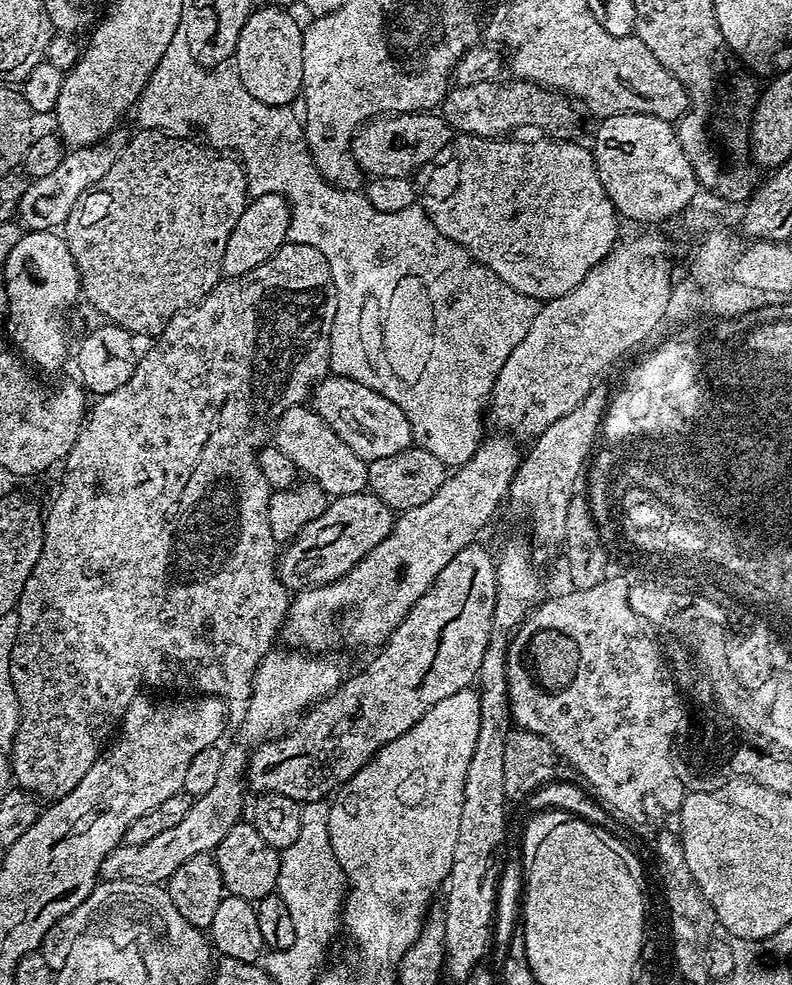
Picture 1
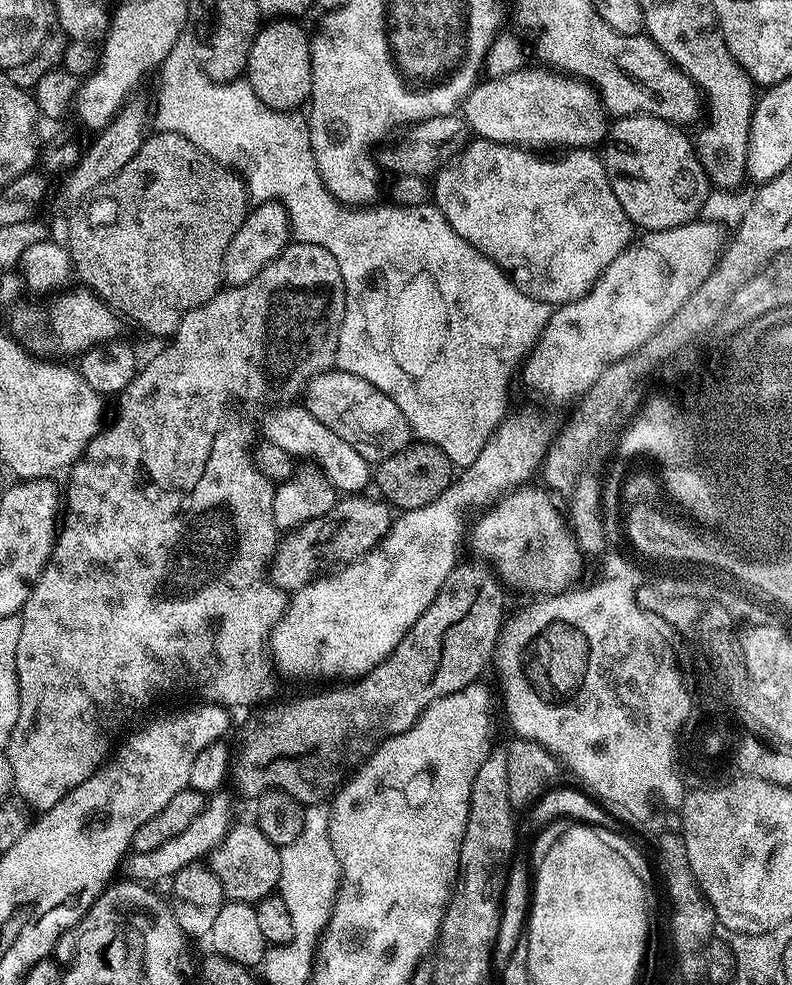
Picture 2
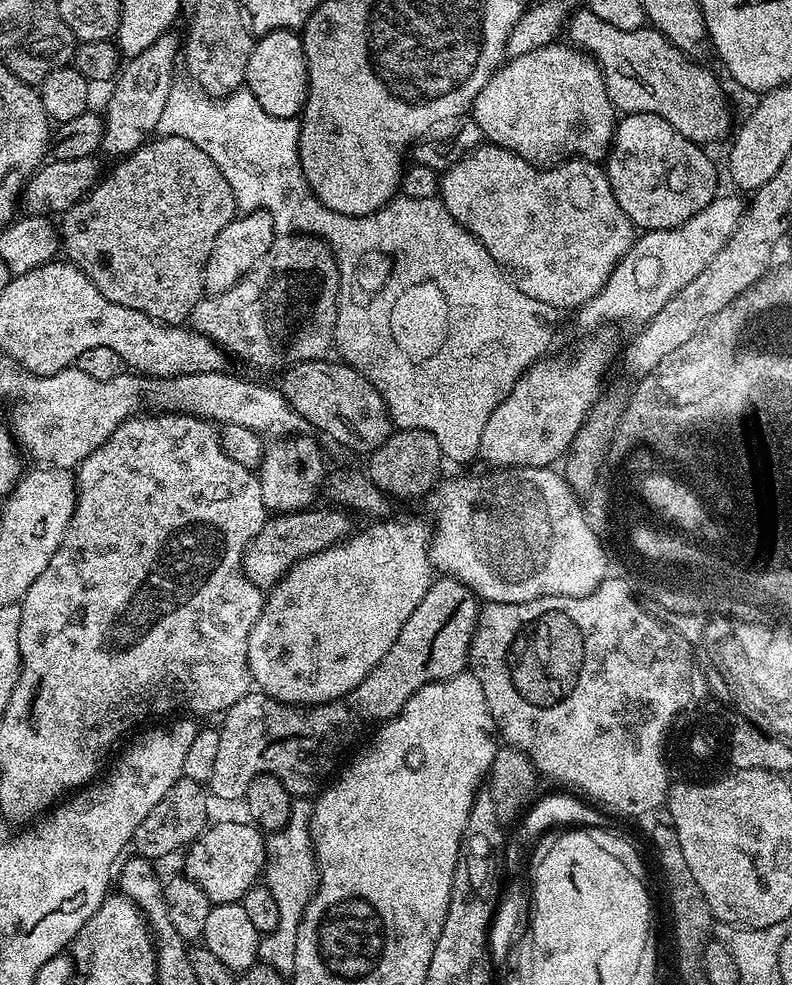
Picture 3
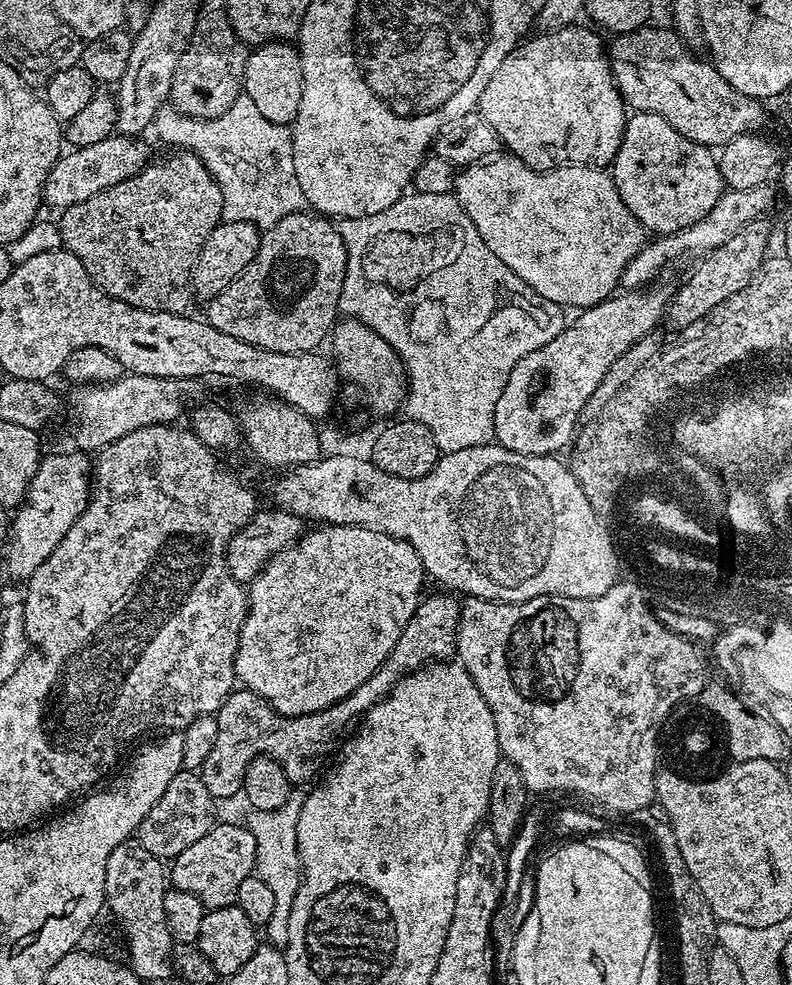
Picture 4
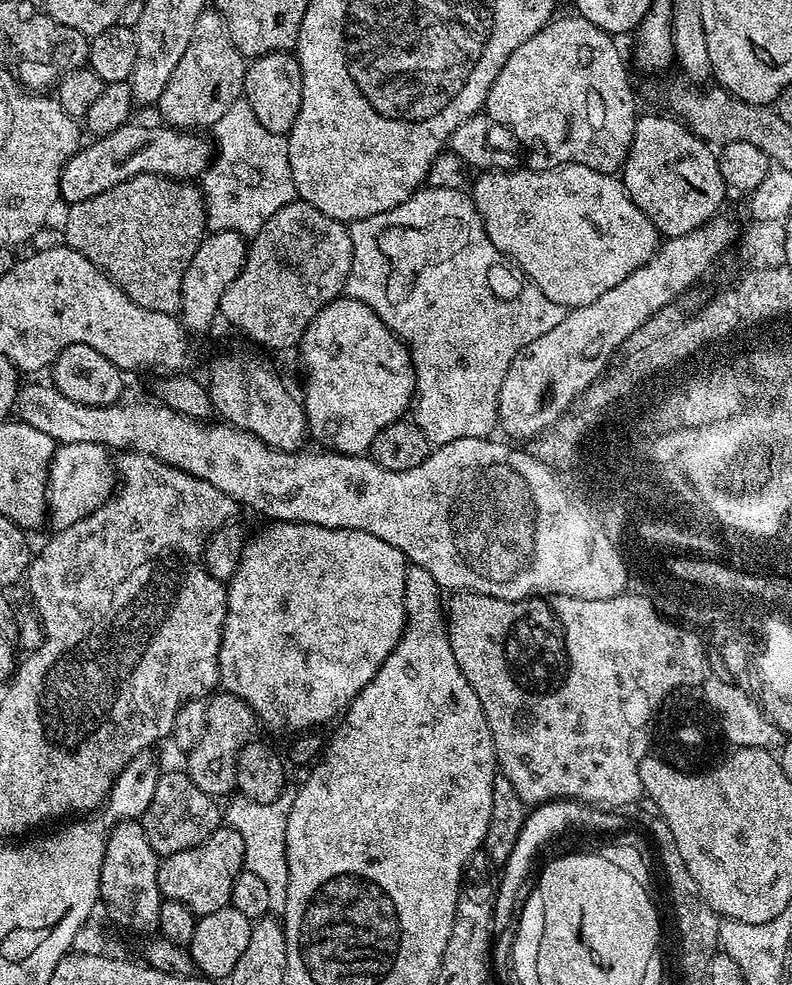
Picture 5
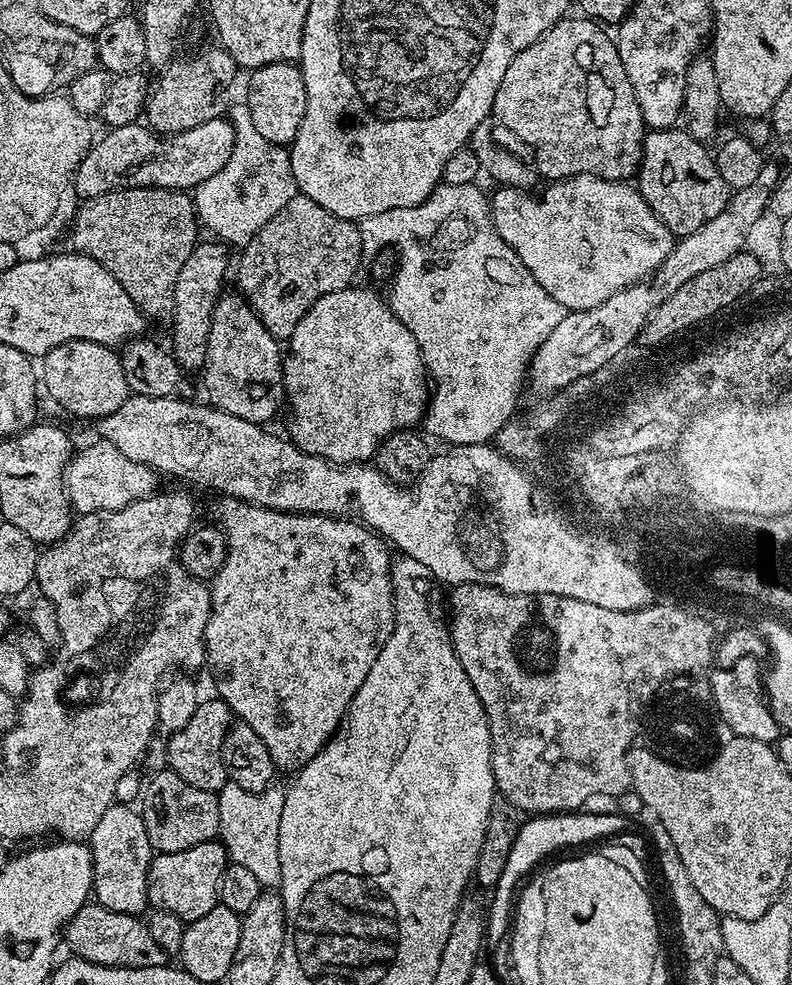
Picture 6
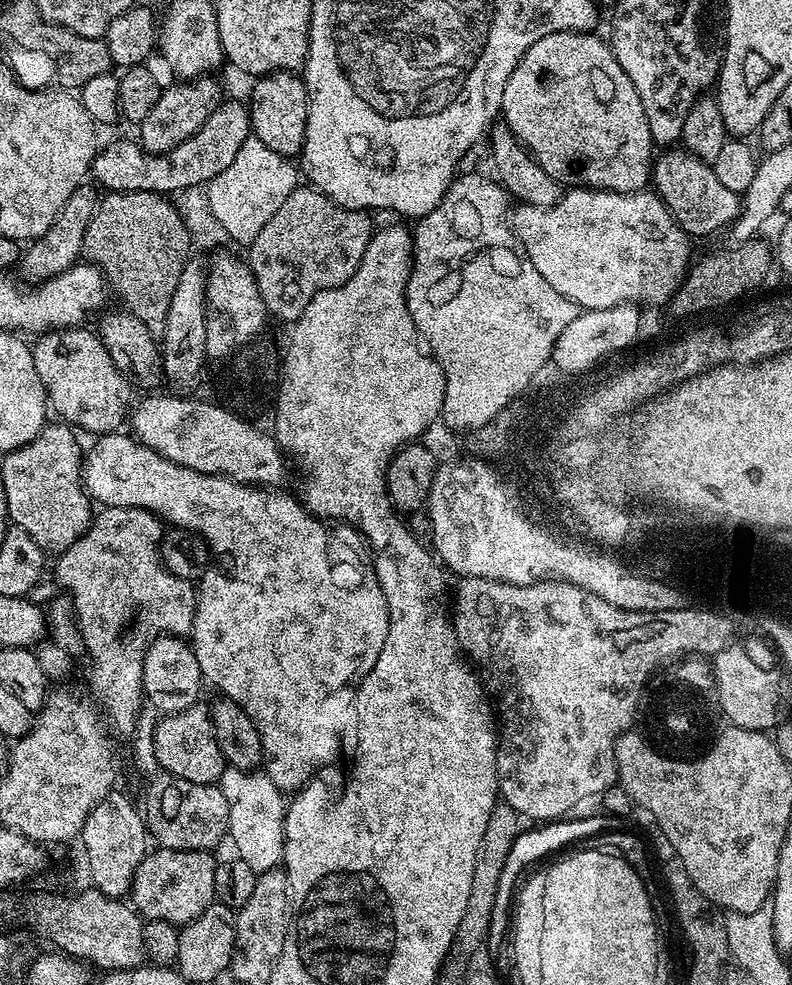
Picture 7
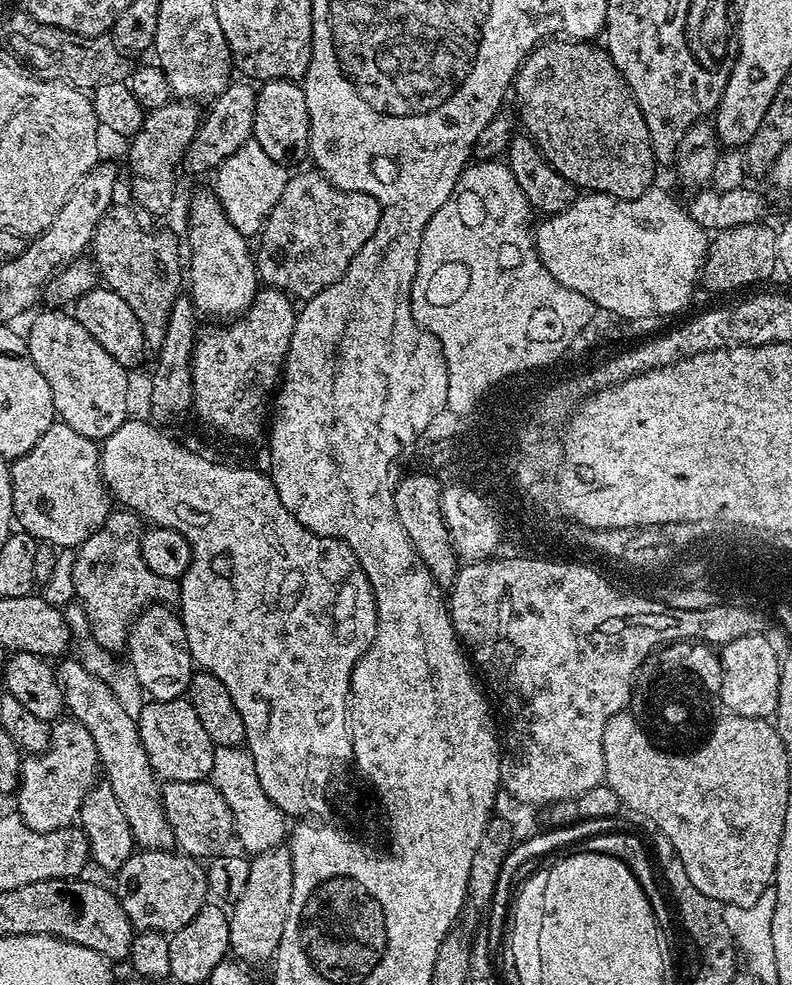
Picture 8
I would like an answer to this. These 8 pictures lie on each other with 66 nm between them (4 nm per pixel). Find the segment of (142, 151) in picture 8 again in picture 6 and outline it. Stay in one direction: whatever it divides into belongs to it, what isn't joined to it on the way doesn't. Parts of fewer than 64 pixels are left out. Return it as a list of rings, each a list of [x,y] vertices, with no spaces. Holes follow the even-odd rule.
[[[204,48],[185,60],[180,59],[173,59],[159,73],[160,81],[157,84],[155,81],[146,105],[147,127],[162,136],[175,136],[182,130],[202,126],[202,122],[210,122],[210,118],[224,116],[230,108],[228,95],[232,92],[238,66],[225,48]]]

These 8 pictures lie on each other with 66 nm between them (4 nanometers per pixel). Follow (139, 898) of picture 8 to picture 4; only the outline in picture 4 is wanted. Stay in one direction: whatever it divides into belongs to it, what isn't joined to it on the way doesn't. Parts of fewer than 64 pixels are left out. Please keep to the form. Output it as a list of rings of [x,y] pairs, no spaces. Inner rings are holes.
[[[216,822],[208,834],[198,839],[198,842],[191,843],[183,852],[178,854],[170,864],[170,884],[178,890],[186,890],[186,894],[194,894],[198,902],[202,902],[205,909],[231,908],[238,898],[238,886],[242,886],[242,881],[253,875],[256,867],[256,843],[254,834],[243,823],[222,824]]]

